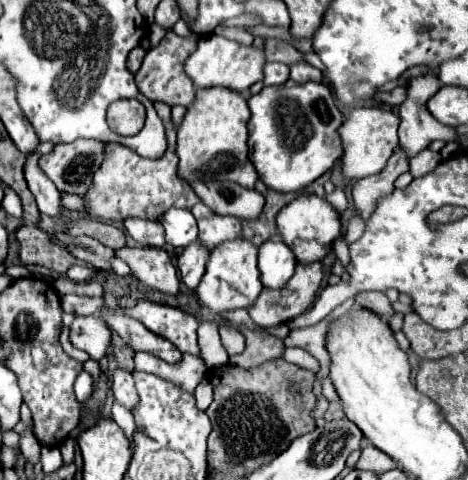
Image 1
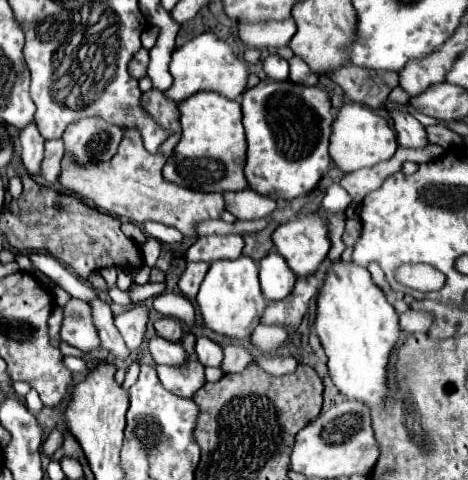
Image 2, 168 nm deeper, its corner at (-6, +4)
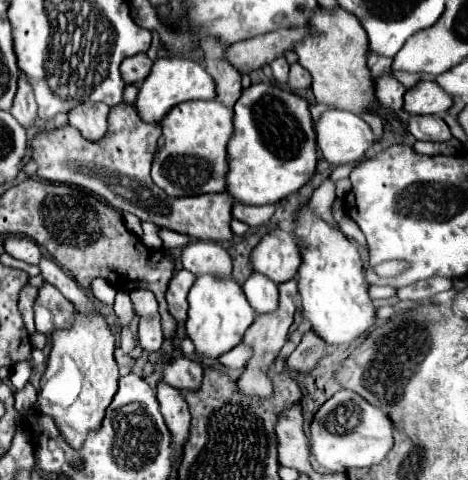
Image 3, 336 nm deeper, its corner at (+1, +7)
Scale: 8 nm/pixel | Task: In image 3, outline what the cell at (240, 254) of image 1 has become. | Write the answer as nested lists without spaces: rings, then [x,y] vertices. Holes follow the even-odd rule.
[[[201,275],[195,279],[195,285],[189,291],[189,311],[187,311],[187,335],[195,343],[197,355],[207,355],[211,359],[221,357],[223,353],[231,351],[235,345],[243,341],[247,327],[255,319],[255,311],[251,309],[245,293],[235,279],[229,277],[215,277],[215,275]]]

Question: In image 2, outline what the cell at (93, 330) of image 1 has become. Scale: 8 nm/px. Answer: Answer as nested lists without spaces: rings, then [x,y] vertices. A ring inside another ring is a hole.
[[[70,298],[66,302],[62,326],[60,326],[60,340],[80,348],[82,352],[90,352],[100,346],[100,338],[96,336],[96,328],[92,324],[92,312],[84,300]]]

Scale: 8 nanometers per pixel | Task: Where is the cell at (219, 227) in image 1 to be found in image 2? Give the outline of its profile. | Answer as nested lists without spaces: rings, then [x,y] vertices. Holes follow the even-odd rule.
[[[238,234],[228,236],[202,236],[186,250],[186,262],[214,262],[236,260],[242,254],[244,240]]]

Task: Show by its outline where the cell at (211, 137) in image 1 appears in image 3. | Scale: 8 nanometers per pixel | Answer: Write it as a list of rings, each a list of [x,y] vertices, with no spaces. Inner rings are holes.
[[[217,99],[185,101],[163,117],[161,127],[163,135],[151,169],[151,179],[157,187],[173,197],[221,193],[227,189],[227,143],[233,135],[233,109]]]

